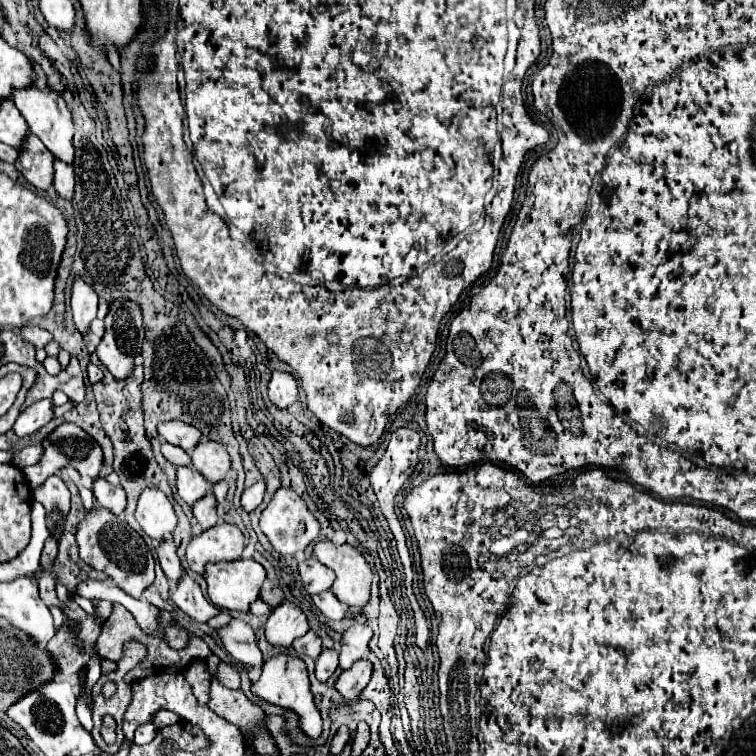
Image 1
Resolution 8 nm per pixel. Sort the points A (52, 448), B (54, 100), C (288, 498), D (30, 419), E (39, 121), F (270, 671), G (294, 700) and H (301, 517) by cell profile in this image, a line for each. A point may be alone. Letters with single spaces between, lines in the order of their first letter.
A
B E
C H
D
F G

